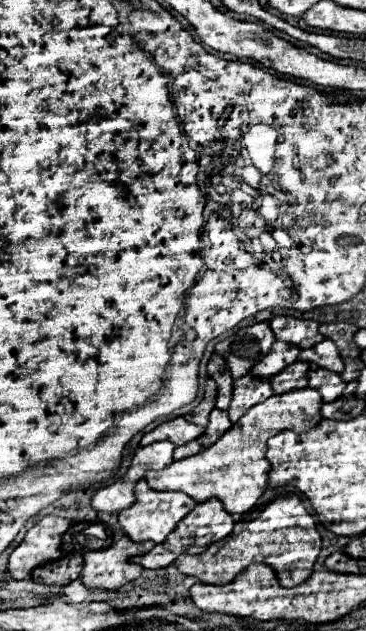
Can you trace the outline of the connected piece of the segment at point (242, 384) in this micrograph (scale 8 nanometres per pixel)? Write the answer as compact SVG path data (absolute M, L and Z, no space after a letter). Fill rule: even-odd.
M251 372L245 374L243 378L235 380L233 384L233 400L229 406L229 418L231 422L237 422L251 406L267 400L273 396L271 382L259 376L253 376Z

